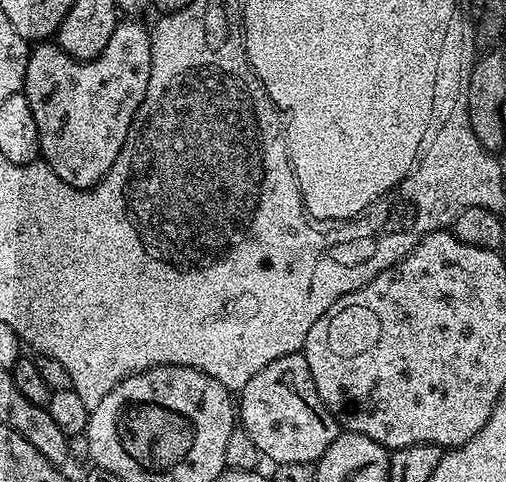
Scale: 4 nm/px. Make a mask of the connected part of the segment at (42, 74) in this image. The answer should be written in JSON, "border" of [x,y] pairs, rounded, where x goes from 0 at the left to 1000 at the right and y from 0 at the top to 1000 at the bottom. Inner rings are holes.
{"border":[[[279,39],[233,41],[211,98],[178,127],[158,127],[132,114],[109,89],[81,89],[59,108],[45,187],[53,214],[61,214],[61,239],[77,263],[79,324],[91,342],[150,392],[180,392],[219,355],[235,313],[243,313],[259,255],[291,197],[291,172],[298,164],[298,66]]]}

